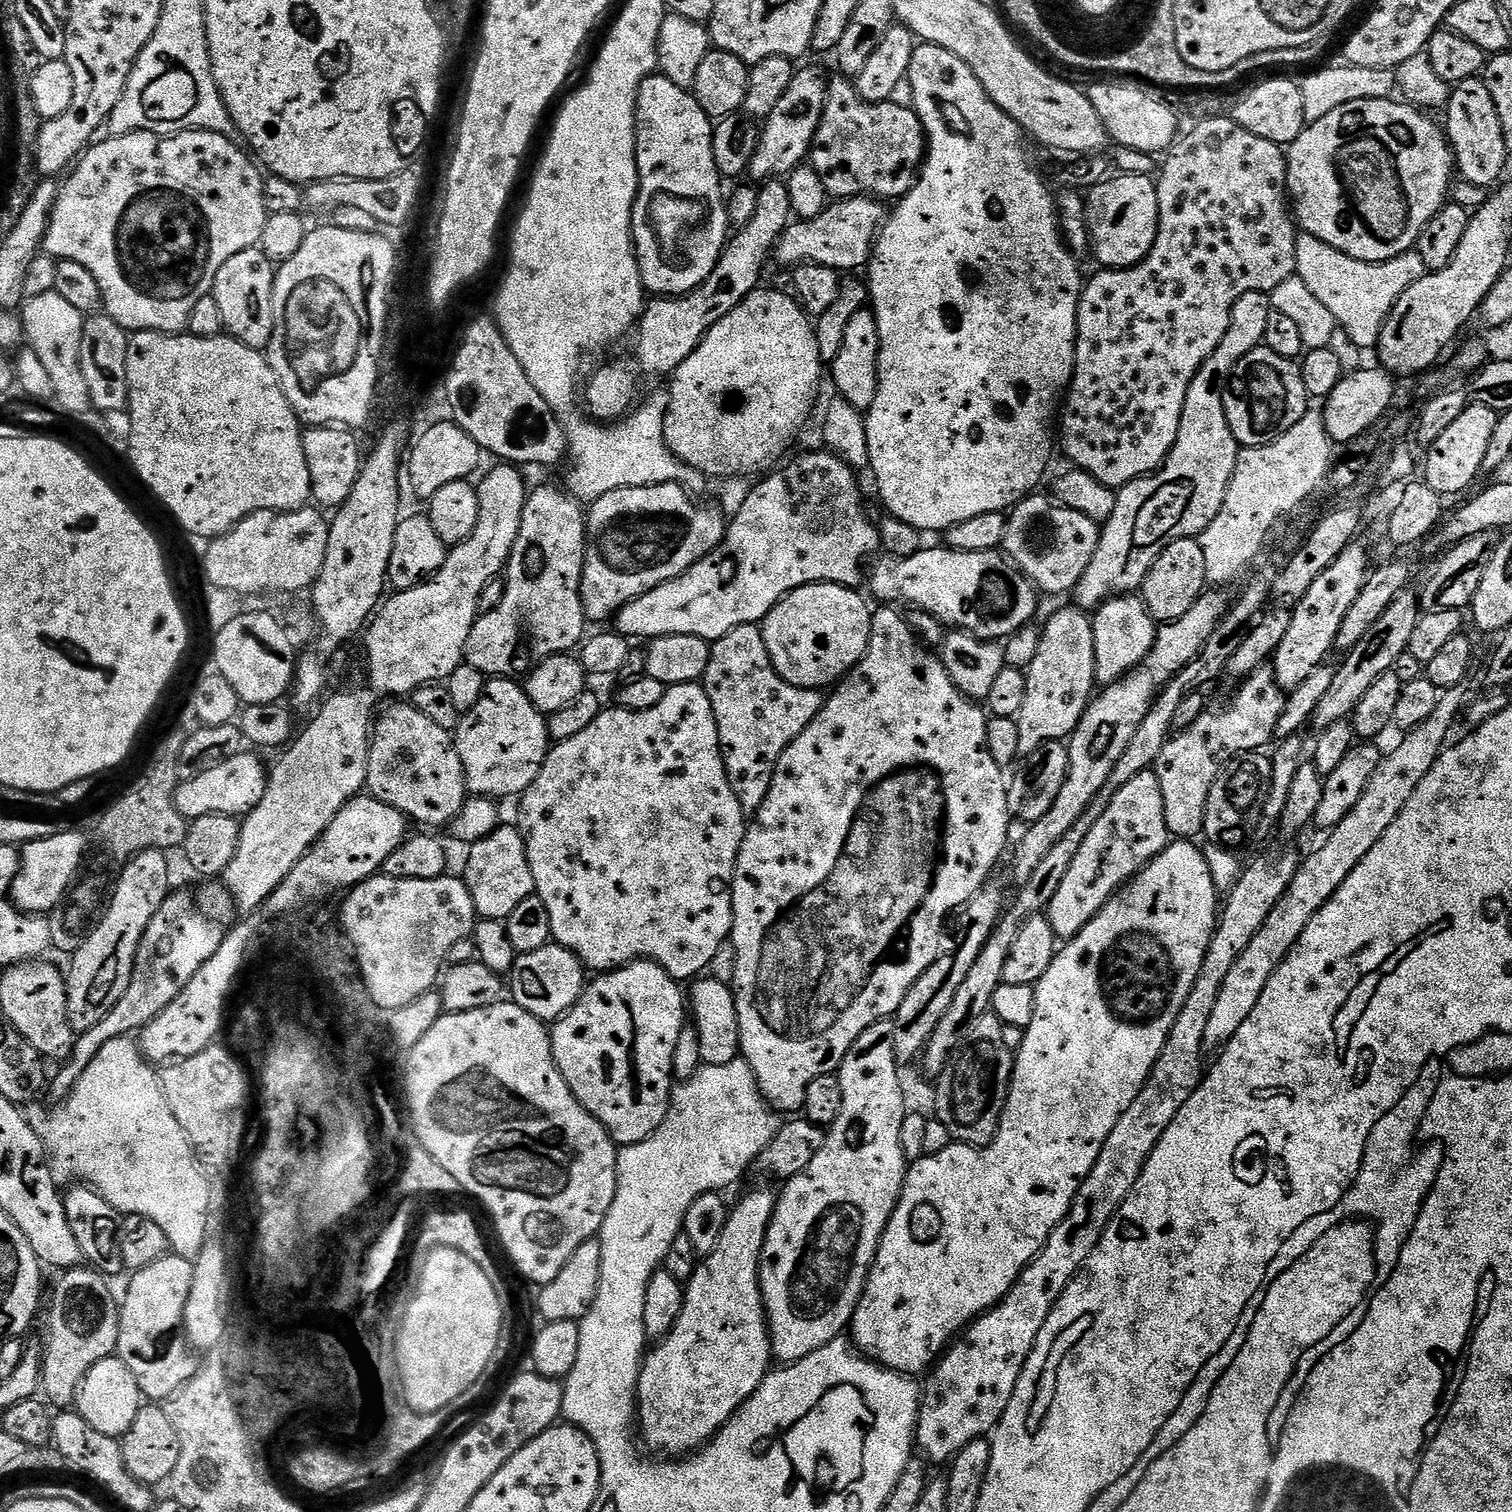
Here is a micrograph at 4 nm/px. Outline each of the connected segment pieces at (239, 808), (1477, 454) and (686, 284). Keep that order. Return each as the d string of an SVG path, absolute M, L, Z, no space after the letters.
M252 750L239 752L234 758L214 766L214 770L206 770L206 774L198 774L198 778L181 783L176 789L176 809L183 814L185 820L191 822L199 816L222 814L243 818L262 802L264 791L268 788L269 769Z
M1469 403L1468 408L1462 410L1461 416L1443 434L1438 434L1438 442L1427 445L1428 457L1422 460L1422 480L1430 486L1430 490L1442 498L1449 498L1466 491L1475 482L1476 476L1482 473L1482 458L1486 458L1497 415L1497 412L1490 410L1490 406Z
M659 74L650 75L642 82L636 95L636 165L640 175L640 189L636 191L636 201L632 211L632 244L636 247L636 261L640 267L640 277L645 289L653 297L684 296L688 292L693 292L698 285L706 282L706 278L710 278L714 266L718 266L725 244L730 239L726 188L720 185L722 177L718 166L715 164L714 142L712 141L713 127L713 117L704 113L702 106L698 106L695 96L689 89L678 86L674 82L670 82L670 78Z

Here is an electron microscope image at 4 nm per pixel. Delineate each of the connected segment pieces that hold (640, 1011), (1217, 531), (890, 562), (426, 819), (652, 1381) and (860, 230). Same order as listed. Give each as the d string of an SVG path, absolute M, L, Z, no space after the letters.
M633 960L631 964L624 965L623 968L613 968L610 972L597 975L596 981L589 983L580 1000L575 1004L567 1016L561 1016L559 1020L551 1025L550 1035L552 1037L552 1053L554 1054L554 1062L558 1066L558 1070L562 1074L562 1078L566 1078L566 1086L570 1086L570 1090L574 1094L574 1098L578 1098L578 1102L585 1108L595 1120L602 1122L602 1126L617 1145L637 1144L646 1139L650 1134L654 1134L654 1130L658 1130L658 1126L662 1126L662 1122L668 1113L668 1105L672 1102L672 1094L674 1091L674 1073L672 1071L672 1063L674 1062L674 1050L678 1046L678 1038L682 1034L682 1030L686 1027L686 992L681 985L666 970L662 970L662 966L652 963L650 960Z
M1320 410L1307 412L1286 434L1266 446L1240 449L1222 510L1198 537L1209 585L1224 586L1220 584L1243 577L1257 563L1256 555L1263 550L1276 523L1290 515L1307 496L1314 495L1323 480L1329 479L1332 451L1334 445Z
M924 546L904 559L884 554L875 563L870 568L870 584L872 580L872 592L880 602L905 600L913 609L928 612L980 640L1003 642L1033 623L1038 589L999 551L959 552L947 546Z
M396 702L393 708L388 708L384 713L379 713L378 719L374 724L374 731L370 737L370 747L368 750L368 778L366 781L367 791L374 797L375 800L381 800L386 802L386 806L394 806L394 810L398 810L402 815L408 817L409 821L415 822L416 820L420 824L429 824L429 829L440 830L445 826L451 825L455 821L456 817L460 815L462 806L465 800L469 799L470 793L468 790L468 783L464 777L464 767L462 766L462 758L458 754L456 749L456 741L453 733L442 730L438 726L434 726L434 722L430 722L430 718L426 718L426 714L422 714L422 710L415 708L410 702Z
M756 1188L753 1192L748 1192L728 1213L726 1230L722 1230L722 1238L718 1238L718 1246L708 1256L703 1257L697 1263L694 1274L686 1281L684 1289L684 1305L682 1314L678 1314L678 1322L669 1330L667 1336L659 1341L656 1349L649 1351L644 1357L644 1362L640 1366L640 1381L636 1387L636 1403L638 1405L638 1428L644 1431L644 1440L652 1448L657 1448L660 1452L669 1452L669 1457L680 1458L685 1454L695 1453L704 1447L735 1412L752 1397L754 1390L762 1386L762 1382L774 1364L772 1355L772 1340L768 1336L768 1317L764 1315L764 1296L760 1293L760 1255L762 1246L766 1238L766 1230L772 1221L772 1215L776 1209L778 1196L768 1188Z
M850 196L846 200L836 200L827 208L809 220L800 220L789 224L778 238L774 260L780 264L799 266L805 262L821 264L833 268L841 274L852 274L855 268L863 269L867 265L872 245L886 219L886 208L879 199L870 196Z

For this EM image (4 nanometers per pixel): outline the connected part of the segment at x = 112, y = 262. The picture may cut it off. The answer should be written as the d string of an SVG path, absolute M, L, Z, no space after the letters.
M197 128L192 129L191 132L178 132L175 136L159 136L153 132L131 132L121 136L108 136L93 143L71 169L67 177L69 180L57 191L56 205L52 207L52 217L48 220L48 229L44 235L43 251L47 255L56 257L57 261L82 262L82 266L86 266L86 270L94 274L94 282L98 282L103 311L129 333L183 333L190 322L194 305L202 302L202 298L206 298L211 293L214 278L218 278L218 270L222 270L222 266L226 266L226 262L234 258L234 254L242 254L242 250L259 245L262 230L270 215L264 197L265 177L260 176L261 169L257 161L239 143L237 144L228 136Z

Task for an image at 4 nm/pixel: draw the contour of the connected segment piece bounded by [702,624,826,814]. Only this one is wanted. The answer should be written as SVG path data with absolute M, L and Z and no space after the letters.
M743 624L730 630L721 640L711 645L710 662L704 671L702 681L706 694L710 698L710 706L714 706L714 718L718 722L718 738L724 765L728 771L728 781L734 790L734 798L742 806L746 814L754 814L762 806L766 794L770 790L770 782L774 770L778 766L778 758L814 722L814 718L822 710L826 696L815 688L799 688L786 682L776 673L770 654L766 650L763 631L757 625Z

